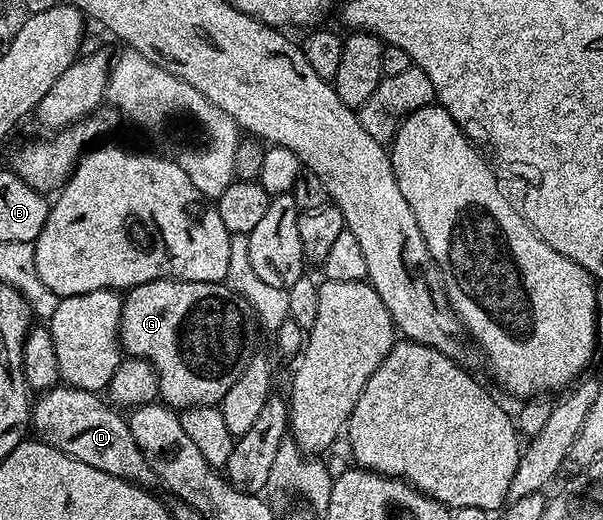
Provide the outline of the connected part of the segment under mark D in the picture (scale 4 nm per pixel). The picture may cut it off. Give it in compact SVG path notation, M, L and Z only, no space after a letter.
M57 385L39 396L40 399L31 404L30 423L37 431L39 438L43 442L50 443L82 461L86 465L94 465L94 469L102 469L102 473L110 473L119 479L125 479L127 483L137 484L145 489L151 488L157 482L156 474L150 469L146 457L142 457L142 449L138 449L138 441L134 441L134 433L130 433L130 425L127 418L115 406L109 405L105 400L100 400L101 396L94 391L69 387L67 385Z

